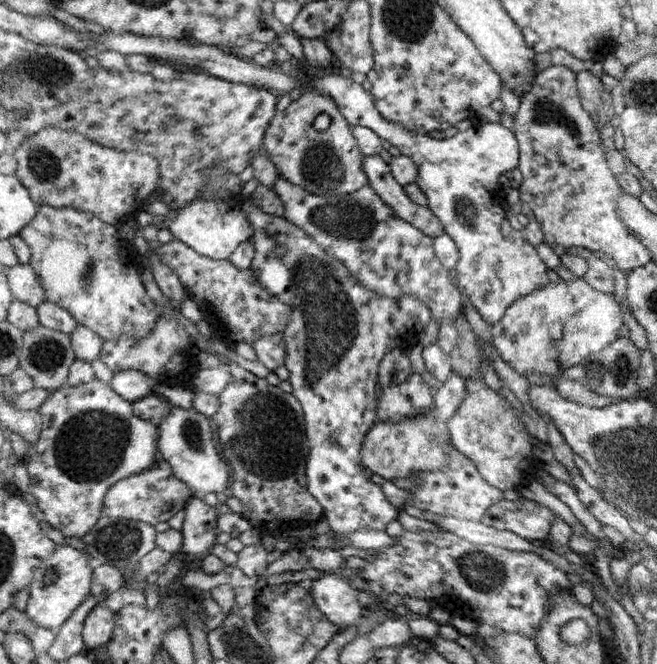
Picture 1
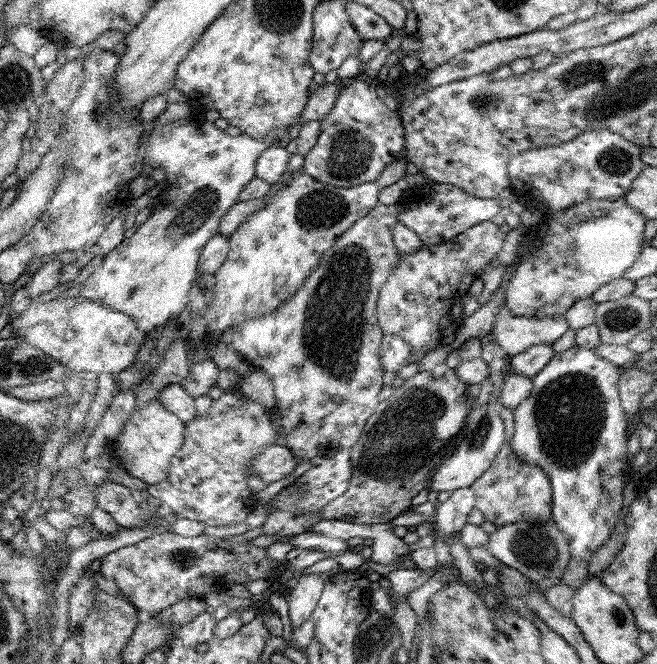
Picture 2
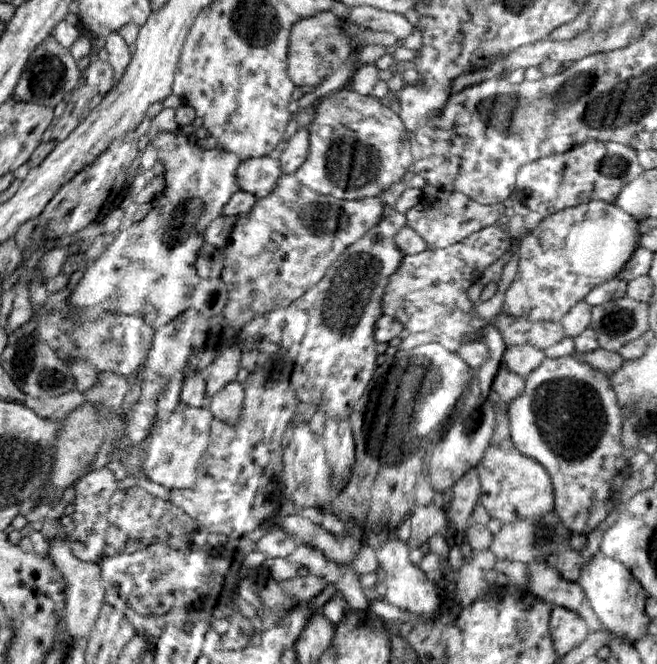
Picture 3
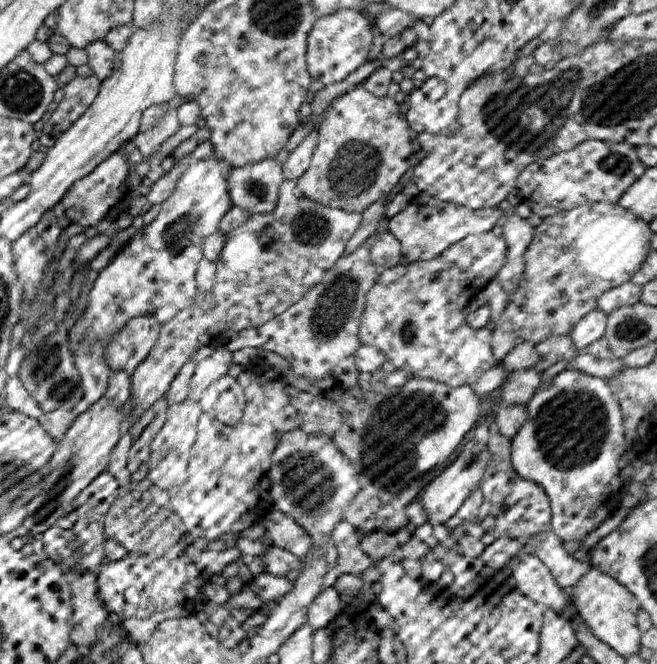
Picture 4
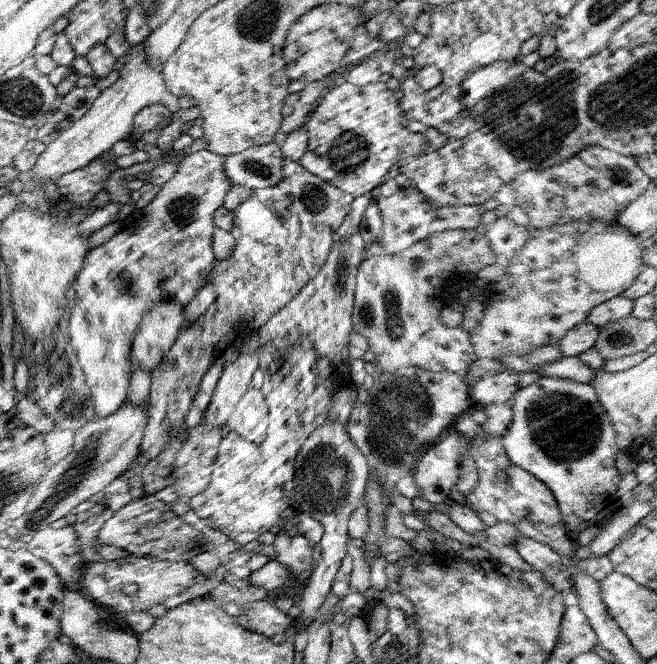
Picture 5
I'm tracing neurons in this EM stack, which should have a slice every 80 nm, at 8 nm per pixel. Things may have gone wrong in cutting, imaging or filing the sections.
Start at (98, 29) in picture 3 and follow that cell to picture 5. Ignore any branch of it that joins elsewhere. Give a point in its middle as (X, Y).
(91, 23)

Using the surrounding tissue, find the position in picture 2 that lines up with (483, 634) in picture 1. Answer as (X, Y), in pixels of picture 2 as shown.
(191, 617)

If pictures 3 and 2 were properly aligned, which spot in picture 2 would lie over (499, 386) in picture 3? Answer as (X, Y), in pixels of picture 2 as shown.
(505, 399)

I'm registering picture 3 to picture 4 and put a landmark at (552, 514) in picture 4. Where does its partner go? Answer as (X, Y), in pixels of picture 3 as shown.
(558, 500)

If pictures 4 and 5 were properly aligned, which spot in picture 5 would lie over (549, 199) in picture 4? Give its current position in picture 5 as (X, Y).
(545, 206)

